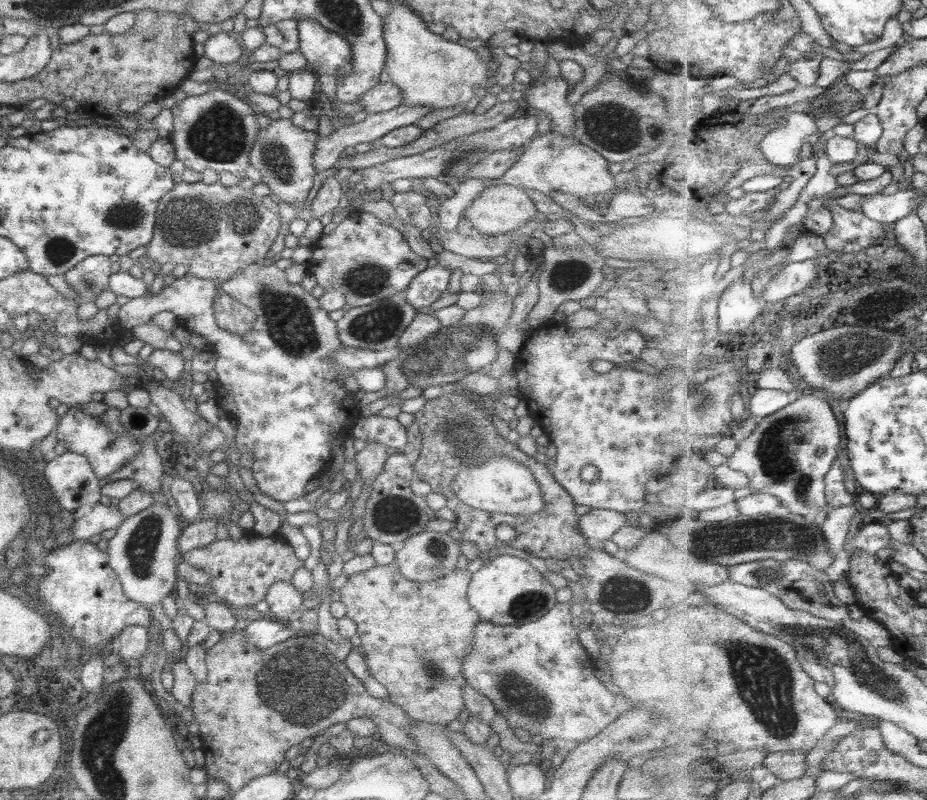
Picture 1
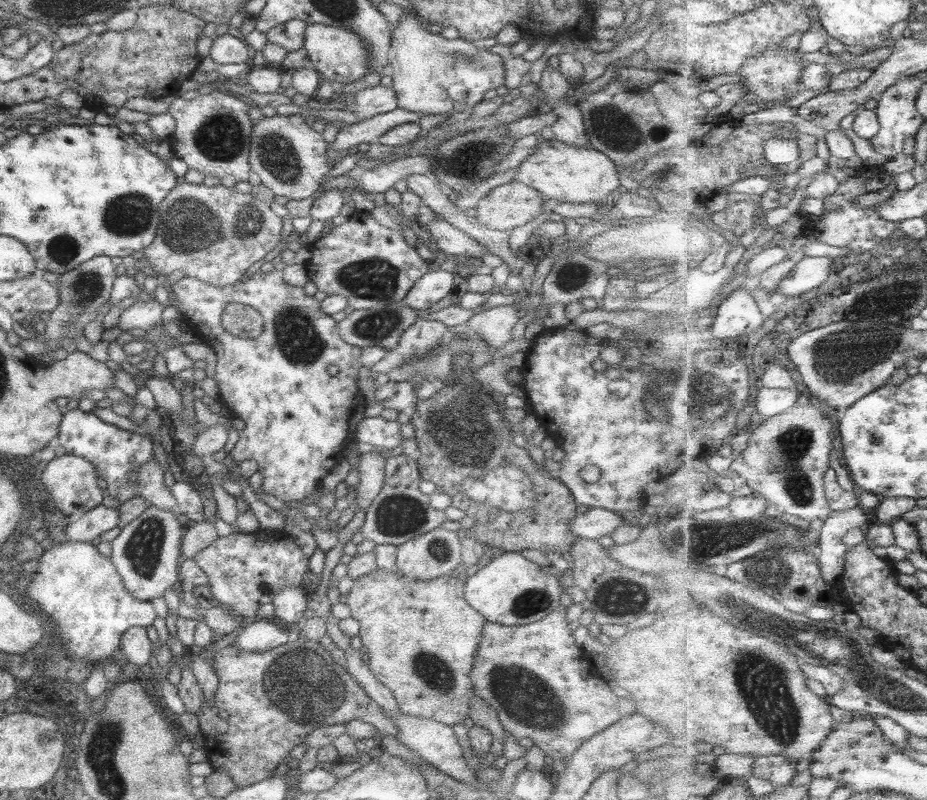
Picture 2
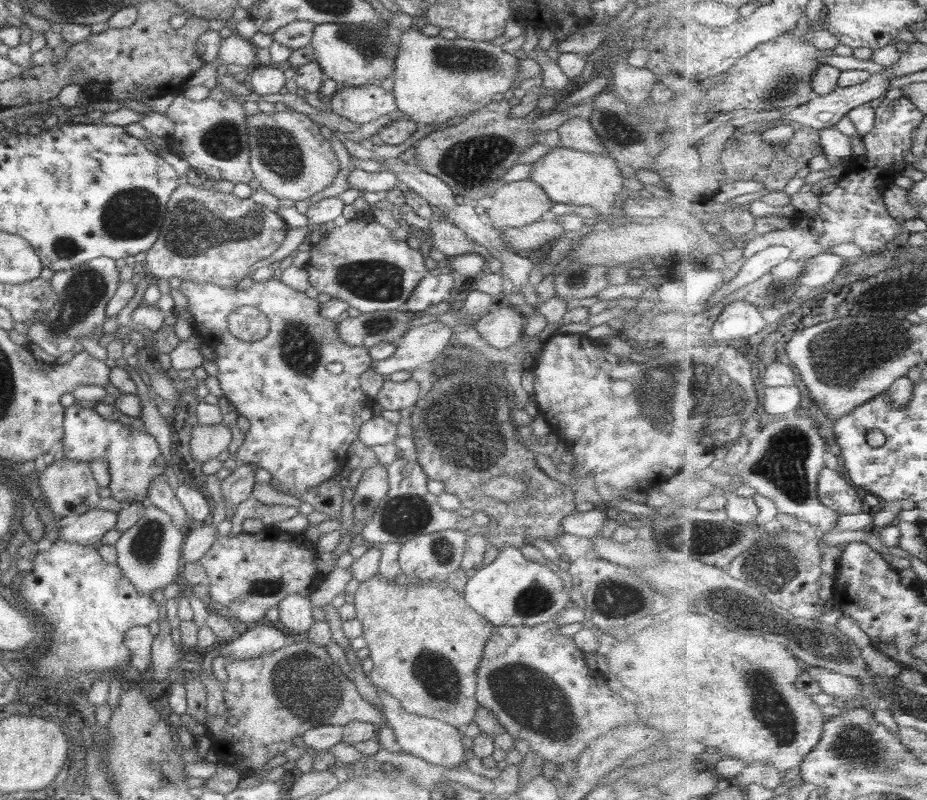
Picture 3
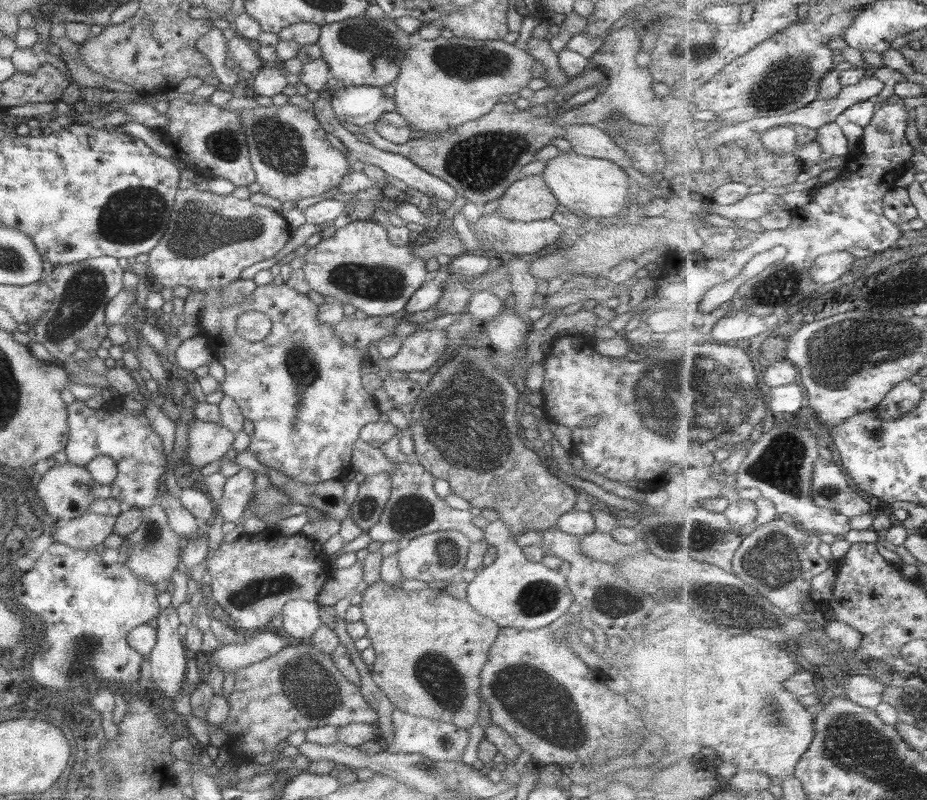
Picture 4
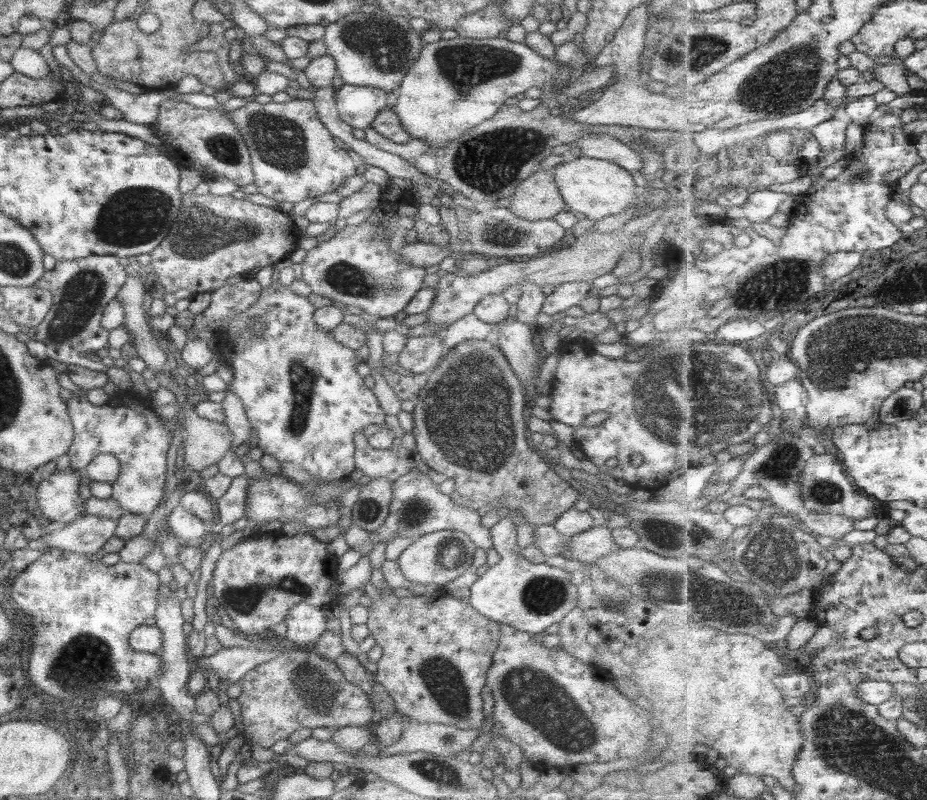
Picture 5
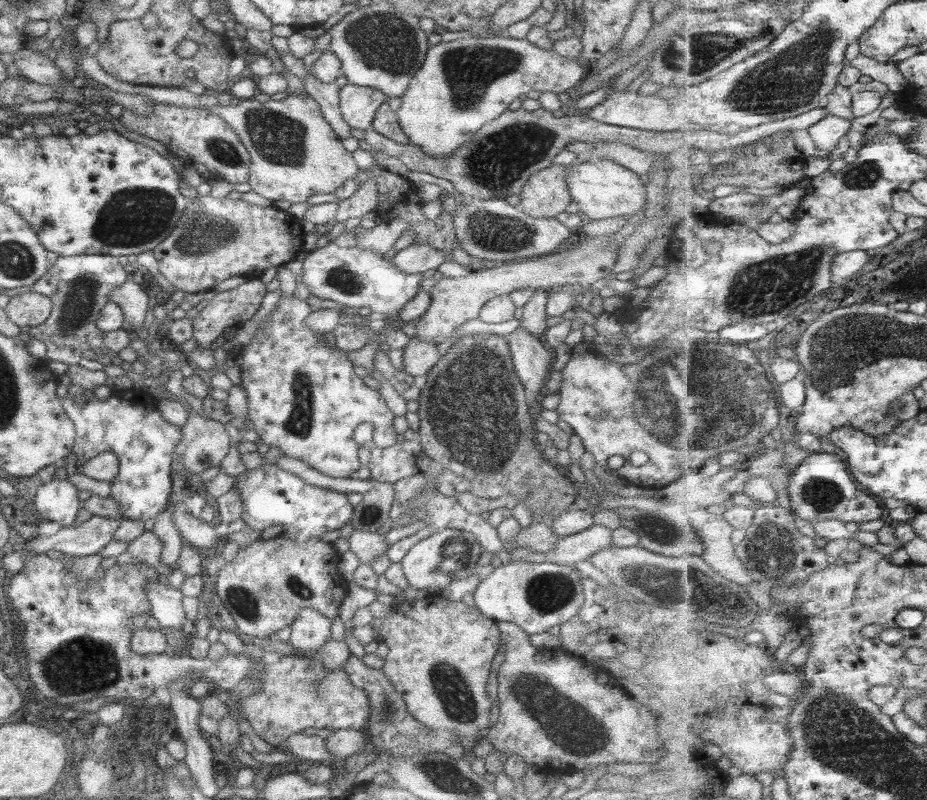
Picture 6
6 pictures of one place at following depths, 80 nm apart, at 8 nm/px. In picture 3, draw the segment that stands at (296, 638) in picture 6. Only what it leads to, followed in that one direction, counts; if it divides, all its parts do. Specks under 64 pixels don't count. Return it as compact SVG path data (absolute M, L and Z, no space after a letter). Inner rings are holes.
M288 594L277 603L277 608L278 621L276 625L290 636L307 632L316 621L311 616L312 604L305 596Z

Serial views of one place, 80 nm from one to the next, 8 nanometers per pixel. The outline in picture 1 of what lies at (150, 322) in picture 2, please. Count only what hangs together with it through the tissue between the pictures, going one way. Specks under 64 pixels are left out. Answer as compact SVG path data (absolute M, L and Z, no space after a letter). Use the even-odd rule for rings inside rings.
M260 262L240 268L229 280L217 286L214 281L203 280L187 272L175 278L171 284L163 285L159 293L148 293L122 303L116 320L120 330L125 332L133 325L149 322L154 314L163 311L172 312L178 318L179 325L190 334L201 336L207 343L207 348L218 356L216 367L211 373L214 400L220 411L237 420L234 447L240 455L251 455L250 471L256 482L256 490L279 503L305 496L305 483L330 468L331 440L342 440L354 424L350 420L349 412L345 410L349 405L355 405L353 396L342 385L343 382L337 380L342 371L331 370L330 355L342 346L336 322L329 319L327 312L318 305L317 299L311 293L305 292L298 284L289 284L283 270L274 264L264 266ZM216 290L244 304L255 313L256 320L249 332L237 336L216 325L212 309L212 302L219 296Z

